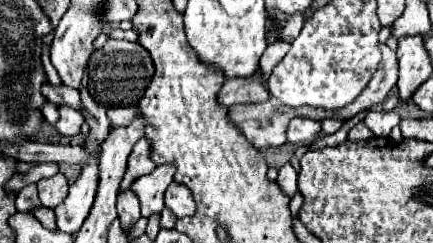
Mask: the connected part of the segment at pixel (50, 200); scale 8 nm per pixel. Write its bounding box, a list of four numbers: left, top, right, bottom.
[38,173,68,209]

